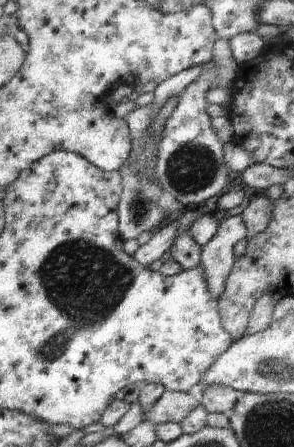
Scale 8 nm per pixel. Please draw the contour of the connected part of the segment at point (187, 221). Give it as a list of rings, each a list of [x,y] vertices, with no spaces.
[[[194,208],[184,210],[180,219],[156,230],[152,239],[140,246],[133,257],[144,266],[154,264],[156,260],[160,260],[168,250],[176,245],[175,242],[182,233],[189,232],[200,216],[202,215],[194,212]]]

